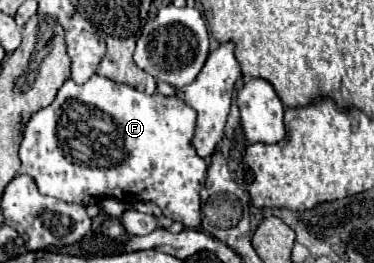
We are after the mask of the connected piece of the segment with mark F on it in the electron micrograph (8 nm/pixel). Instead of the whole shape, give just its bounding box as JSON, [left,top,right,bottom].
[19,74,207,228]

